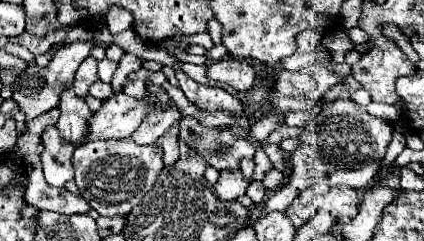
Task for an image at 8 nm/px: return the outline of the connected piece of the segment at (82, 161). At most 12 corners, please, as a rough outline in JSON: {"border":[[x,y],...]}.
{"border":[[131,137],[73,153],[81,197],[129,215],[153,187],[163,151]]}

